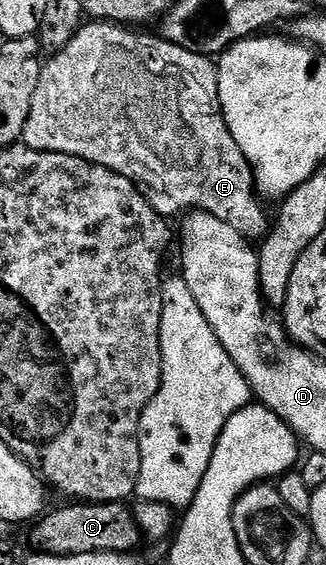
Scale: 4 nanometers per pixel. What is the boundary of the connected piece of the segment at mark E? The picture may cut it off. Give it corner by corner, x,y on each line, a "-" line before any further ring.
105,21
83,22
76,37
72,37
66,48
51,54
45,60
40,73
40,85
36,85
36,93
32,97
32,110
28,112
28,125
24,125
21,142
34,150
70,154
72,157
82,158
97,166
106,166
108,170
122,174
141,194
145,195
152,209
156,209
156,213
175,217
174,215
181,216
192,211
207,211
212,217
224,221
224,225
232,225
232,229
236,229
236,233
240,233
245,239
261,240
268,230
268,215
266,219
266,211
262,208
263,200
254,186
250,165
244,153
240,153
240,145
236,145
236,137
232,137
232,133
226,128
226,118
222,116
222,107
218,103
218,69
215,60
192,53
180,45
172,45
157,34
137,35
134,31
137,30

